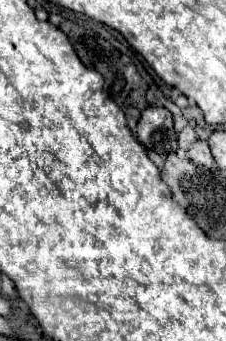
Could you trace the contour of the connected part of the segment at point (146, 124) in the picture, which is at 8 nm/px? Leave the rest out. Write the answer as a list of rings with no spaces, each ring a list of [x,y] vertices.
[[[148,106],[138,120],[138,140],[146,150],[154,150],[162,156],[178,152],[178,134],[172,114],[162,106]]]

